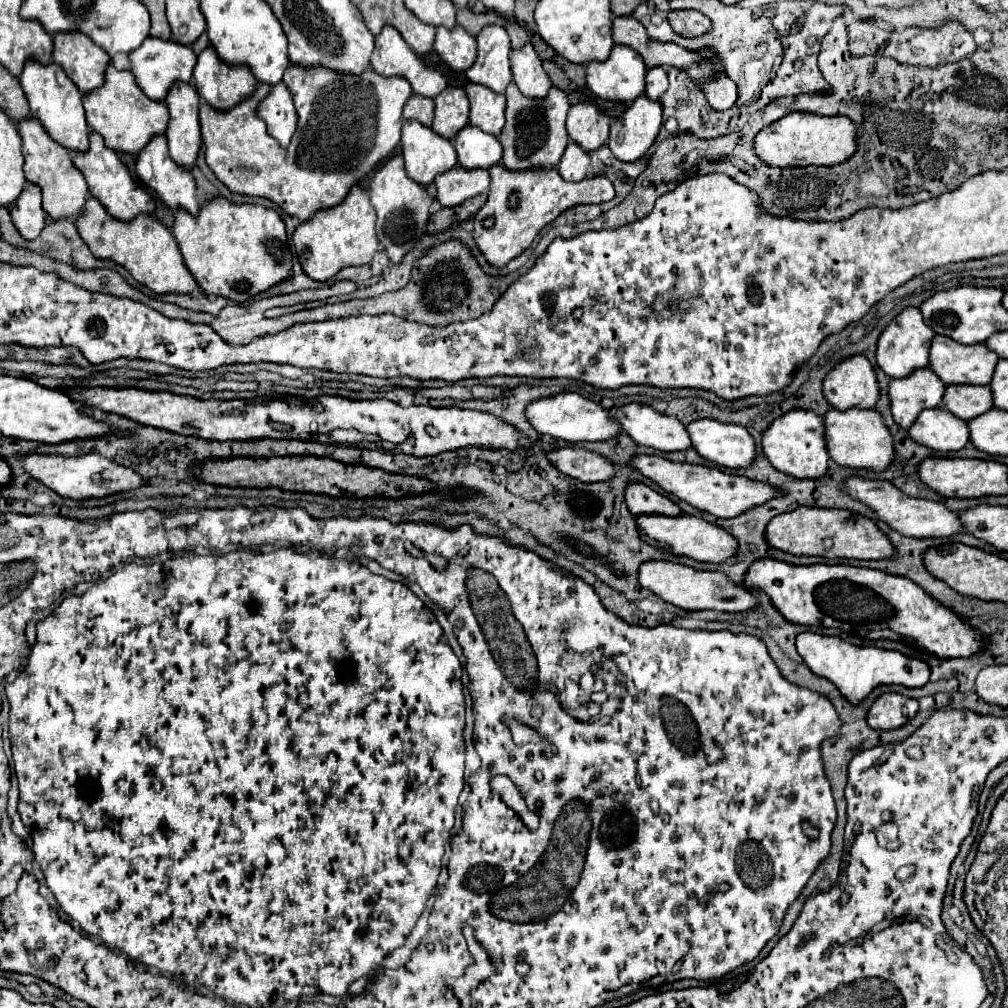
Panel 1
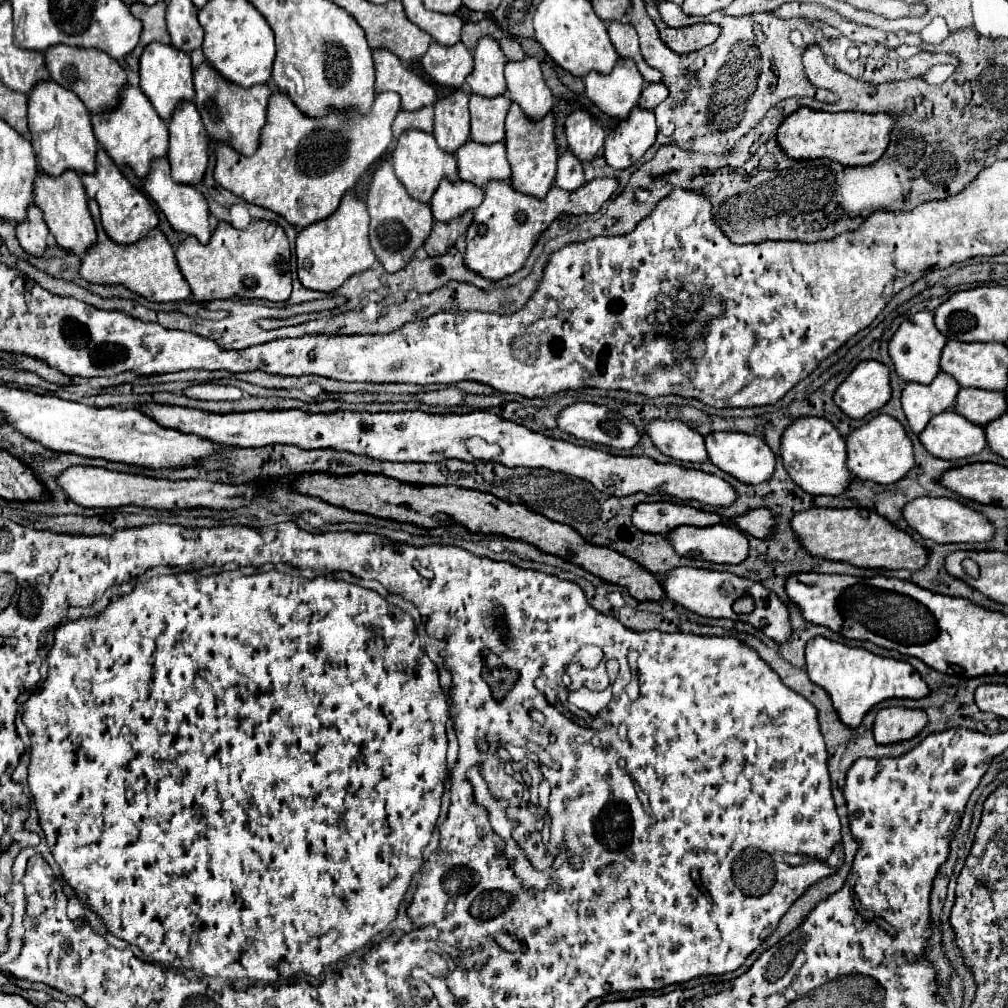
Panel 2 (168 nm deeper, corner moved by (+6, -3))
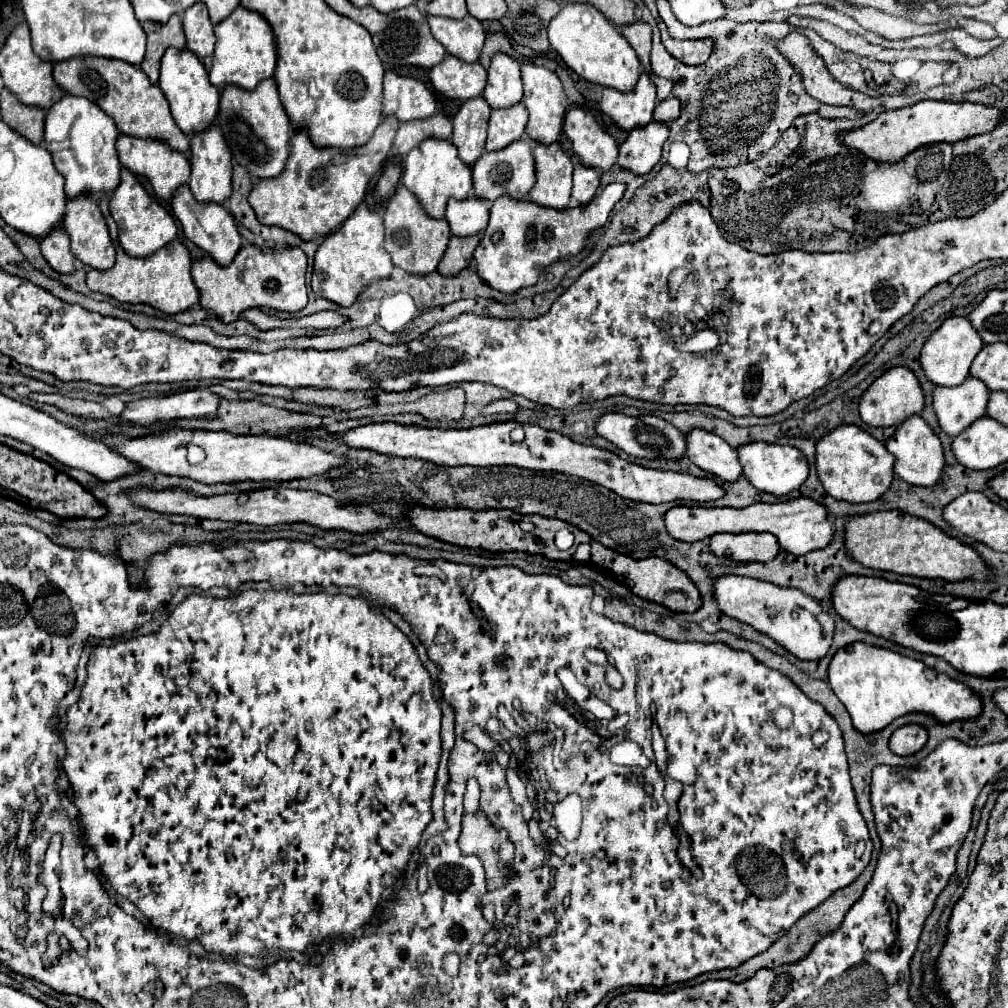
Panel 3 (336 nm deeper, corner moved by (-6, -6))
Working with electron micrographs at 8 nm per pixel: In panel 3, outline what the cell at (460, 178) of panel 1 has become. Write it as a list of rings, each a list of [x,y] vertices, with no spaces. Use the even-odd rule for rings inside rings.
[[[468,197],[464,201],[458,199],[448,199],[446,207],[446,219],[450,223],[452,235],[468,237],[484,231],[488,225],[488,213],[490,213],[490,203],[486,199],[476,199]]]

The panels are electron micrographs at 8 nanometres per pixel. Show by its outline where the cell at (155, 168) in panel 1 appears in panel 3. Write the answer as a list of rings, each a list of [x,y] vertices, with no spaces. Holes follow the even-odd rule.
[[[188,185],[178,187],[178,191],[170,199],[170,205],[172,205],[172,213],[178,217],[178,221],[182,223],[182,229],[184,229],[186,237],[192,243],[196,243],[202,251],[210,253],[210,257],[214,261],[218,261],[220,265],[226,265],[226,263],[230,263],[234,259],[236,251],[242,245],[242,237],[240,237],[240,233],[236,229],[234,217],[222,205],[218,205],[218,203],[198,203],[192,197]]]

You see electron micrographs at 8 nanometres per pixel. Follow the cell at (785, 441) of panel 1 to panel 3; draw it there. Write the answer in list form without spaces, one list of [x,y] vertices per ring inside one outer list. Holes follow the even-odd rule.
[[[840,425],[816,441],[816,473],[824,493],[850,503],[876,501],[892,483],[894,455],[856,425]]]

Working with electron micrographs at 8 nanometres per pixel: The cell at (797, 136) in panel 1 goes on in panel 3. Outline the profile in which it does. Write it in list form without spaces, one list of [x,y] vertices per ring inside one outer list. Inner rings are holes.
[[[920,101],[910,107],[902,109],[892,109],[880,113],[874,121],[866,123],[860,129],[852,131],[842,131],[838,133],[838,141],[846,147],[852,147],[860,153],[864,153],[868,159],[876,163],[894,163],[918,149],[920,145],[928,143],[954,143],[984,131],[990,131],[1000,117],[1000,111],[984,105],[974,105],[974,103],[948,103],[948,101]]]

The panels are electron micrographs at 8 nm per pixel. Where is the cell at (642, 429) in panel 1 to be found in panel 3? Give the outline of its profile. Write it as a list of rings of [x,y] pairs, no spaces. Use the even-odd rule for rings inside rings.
[[[698,427],[686,433],[686,457],[700,469],[718,475],[724,481],[736,481],[742,475],[736,449],[728,447],[718,435]]]

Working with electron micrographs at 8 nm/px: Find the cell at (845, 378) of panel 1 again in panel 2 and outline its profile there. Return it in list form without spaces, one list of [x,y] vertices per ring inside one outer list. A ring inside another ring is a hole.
[[[878,360],[860,362],[834,394],[836,406],[854,420],[880,410],[890,398],[890,370]]]

